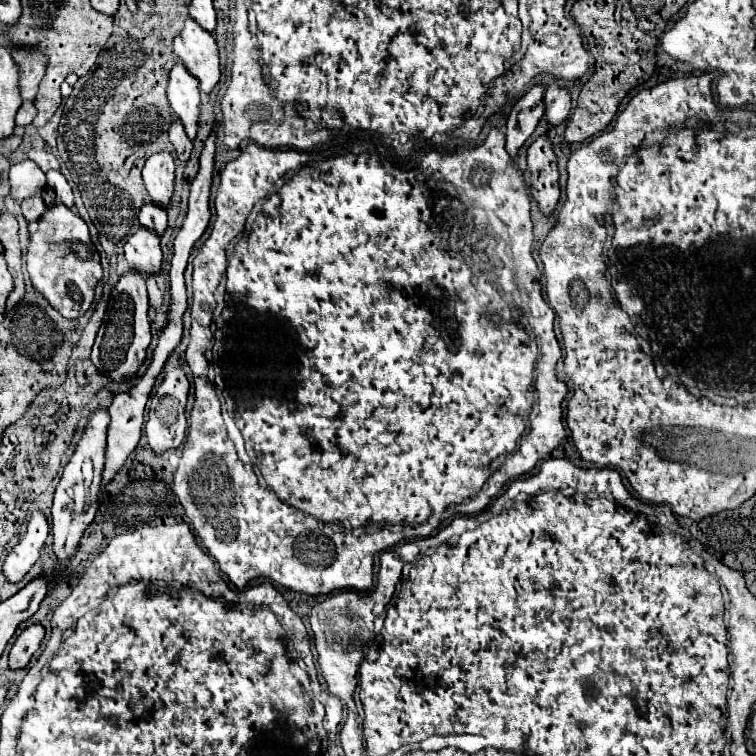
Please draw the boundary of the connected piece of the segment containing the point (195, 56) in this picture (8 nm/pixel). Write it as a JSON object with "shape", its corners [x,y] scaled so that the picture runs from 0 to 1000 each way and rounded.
{"shape":[[[247,24],[245,37],[229,56],[229,63],[231,74],[242,82],[247,95],[263,106],[263,119],[269,124],[276,124],[292,103],[284,50],[266,34],[261,34],[258,26]]]}

